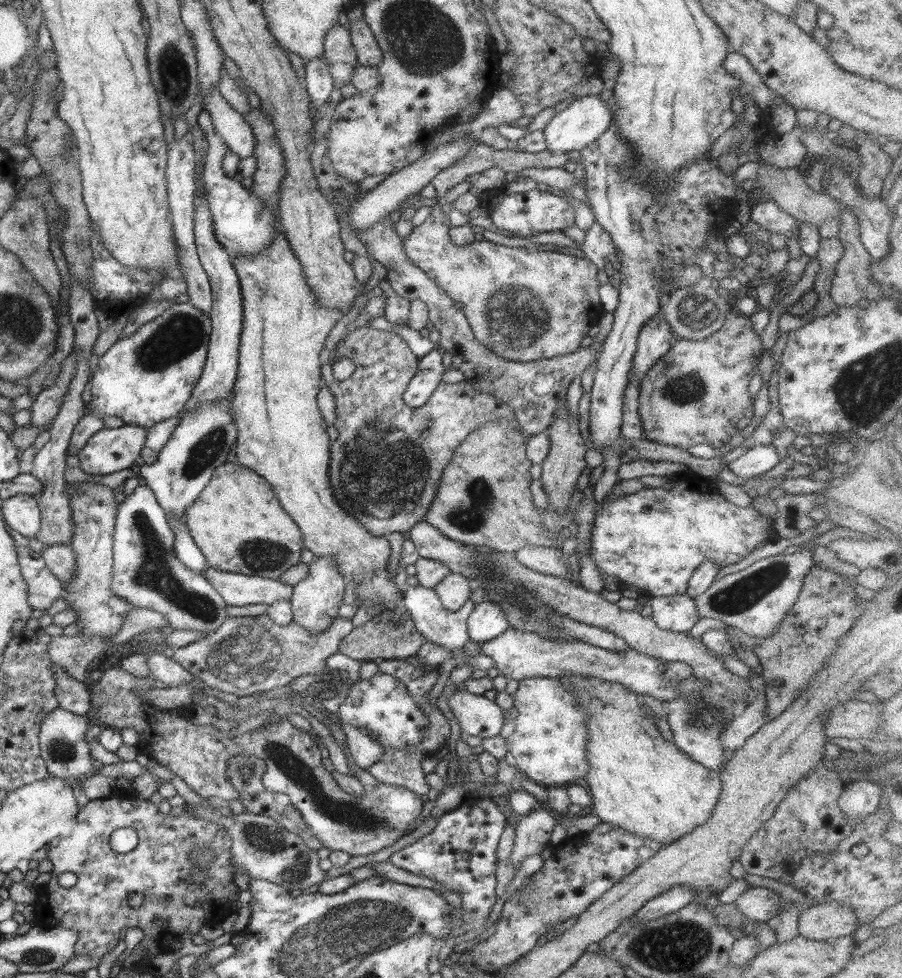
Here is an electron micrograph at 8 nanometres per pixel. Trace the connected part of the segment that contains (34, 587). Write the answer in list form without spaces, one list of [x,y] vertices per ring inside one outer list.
[[[20,547],[20,564],[29,588],[29,604],[46,612],[64,594],[64,584],[46,566],[42,554]]]

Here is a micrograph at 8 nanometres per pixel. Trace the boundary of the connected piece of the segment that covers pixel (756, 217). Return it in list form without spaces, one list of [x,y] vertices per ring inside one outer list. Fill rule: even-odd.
[[[764,202],[752,204],[750,211],[750,220],[769,230],[769,232],[777,232],[782,236],[790,239],[793,235],[794,226],[800,225],[798,219],[791,214],[784,212],[774,202]]]

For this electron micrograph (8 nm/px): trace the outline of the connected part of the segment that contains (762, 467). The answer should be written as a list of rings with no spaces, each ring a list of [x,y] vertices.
[[[772,444],[755,445],[744,455],[730,462],[728,468],[743,478],[756,475],[761,479],[764,473],[772,470],[782,460],[783,456],[784,454],[779,453]]]

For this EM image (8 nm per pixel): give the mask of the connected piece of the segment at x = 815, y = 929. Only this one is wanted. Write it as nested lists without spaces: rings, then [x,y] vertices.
[[[836,901],[805,907],[799,914],[799,934],[818,941],[833,941],[854,934],[860,925],[854,911]]]

